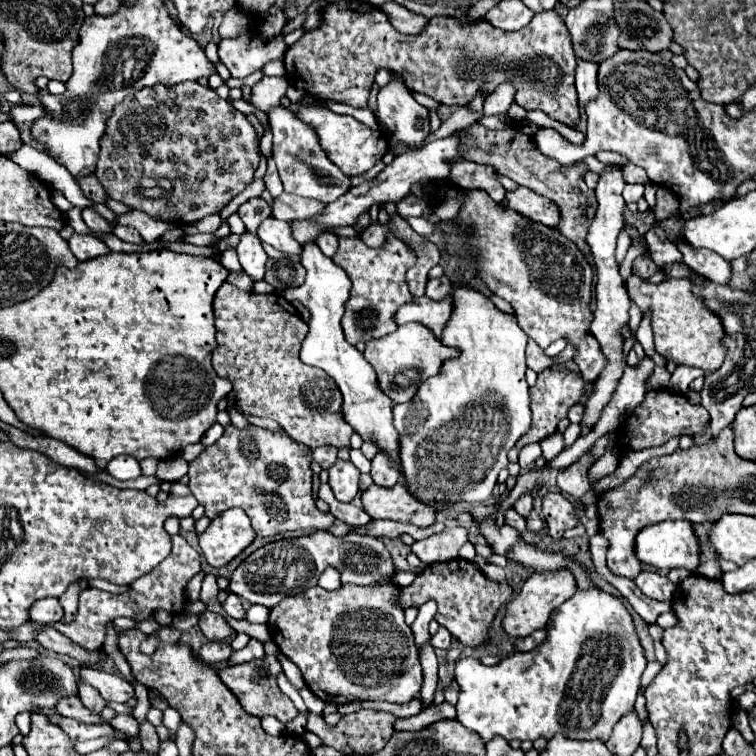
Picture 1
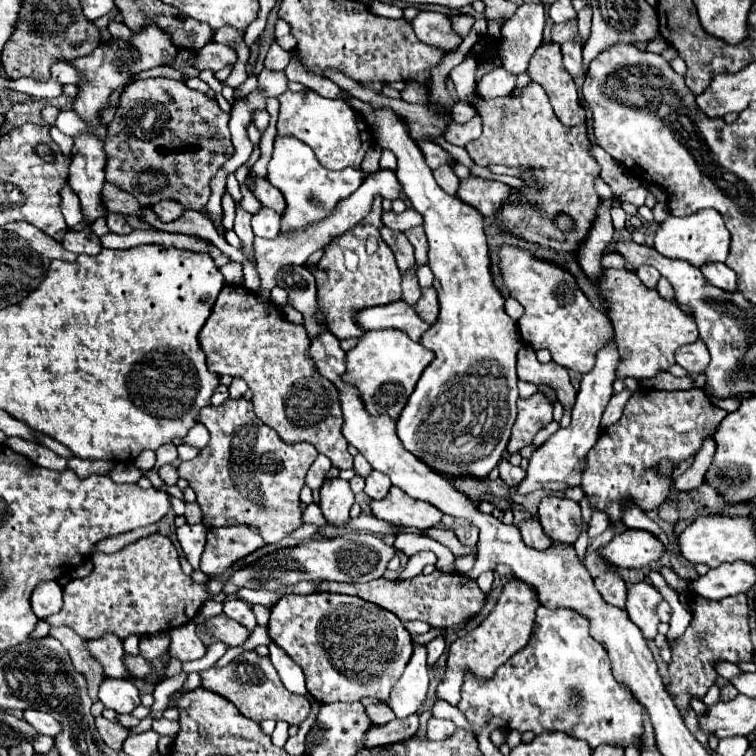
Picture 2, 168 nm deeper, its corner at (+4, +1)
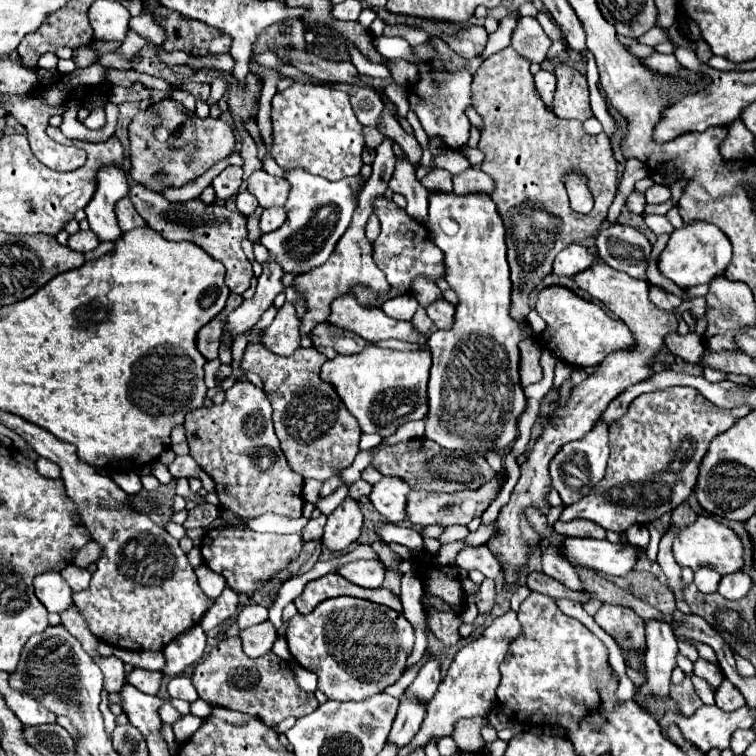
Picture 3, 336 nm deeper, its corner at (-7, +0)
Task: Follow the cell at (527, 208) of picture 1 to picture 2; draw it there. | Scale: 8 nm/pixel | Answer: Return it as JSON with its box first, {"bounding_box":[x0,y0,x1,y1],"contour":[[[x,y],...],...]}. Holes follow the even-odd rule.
{"bounding_box":[457,177,511,217],"contour":[[[469,177],[461,179],[457,195],[461,201],[475,207],[483,217],[497,217],[511,195],[511,187],[501,181]]]}

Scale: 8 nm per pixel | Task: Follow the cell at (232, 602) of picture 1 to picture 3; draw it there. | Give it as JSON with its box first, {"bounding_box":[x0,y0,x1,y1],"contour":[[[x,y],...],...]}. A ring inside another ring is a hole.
{"bounding_box":[238,606,268,630],"contour":[[[244,606],[242,612],[238,614],[238,626],[244,630],[244,628],[250,628],[254,624],[260,624],[268,620],[268,608],[264,606]]]}

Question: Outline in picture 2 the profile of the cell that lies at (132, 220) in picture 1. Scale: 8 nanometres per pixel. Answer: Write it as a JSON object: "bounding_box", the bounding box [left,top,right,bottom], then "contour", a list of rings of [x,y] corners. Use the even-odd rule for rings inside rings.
{"bounding_box":[153,201,185,223],"contour":[[[161,201],[161,205],[155,205],[153,207],[153,213],[163,221],[163,223],[169,223],[177,217],[183,215],[185,209],[181,209],[181,205],[177,205],[177,201]]]}

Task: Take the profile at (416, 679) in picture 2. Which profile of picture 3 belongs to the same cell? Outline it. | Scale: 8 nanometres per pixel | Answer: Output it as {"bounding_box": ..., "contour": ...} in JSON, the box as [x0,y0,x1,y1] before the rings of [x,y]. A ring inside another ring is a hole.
{"bounding_box":[388,696,426,748],"contour":[[[400,696],[400,710],[396,722],[392,724],[388,742],[396,748],[404,748],[412,740],[412,734],[416,734],[416,730],[420,728],[420,718],[424,718],[424,710],[426,706],[420,706],[420,702],[410,702]]]}

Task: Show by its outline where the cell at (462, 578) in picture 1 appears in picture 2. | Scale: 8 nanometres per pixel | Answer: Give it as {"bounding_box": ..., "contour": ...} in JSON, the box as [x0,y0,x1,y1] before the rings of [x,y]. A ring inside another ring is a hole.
{"bounding_box":[319,571,487,629],"contour":[[[433,571],[431,575],[417,575],[405,581],[389,581],[379,577],[369,583],[331,583],[321,581],[319,591],[333,591],[355,595],[365,601],[377,603],[383,609],[395,613],[401,621],[425,621],[433,629],[451,629],[453,625],[467,623],[471,617],[479,615],[487,603],[487,593],[483,593],[475,579],[463,579],[461,573],[439,573]]]}

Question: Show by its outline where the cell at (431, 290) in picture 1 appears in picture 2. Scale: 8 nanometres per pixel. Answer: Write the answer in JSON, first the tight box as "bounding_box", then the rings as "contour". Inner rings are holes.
{"bounding_box":[417,287,439,323],"contour":[[[423,287],[421,289],[421,299],[417,301],[417,313],[429,321],[435,323],[439,315],[439,301],[437,301],[437,291],[433,287]]]}

